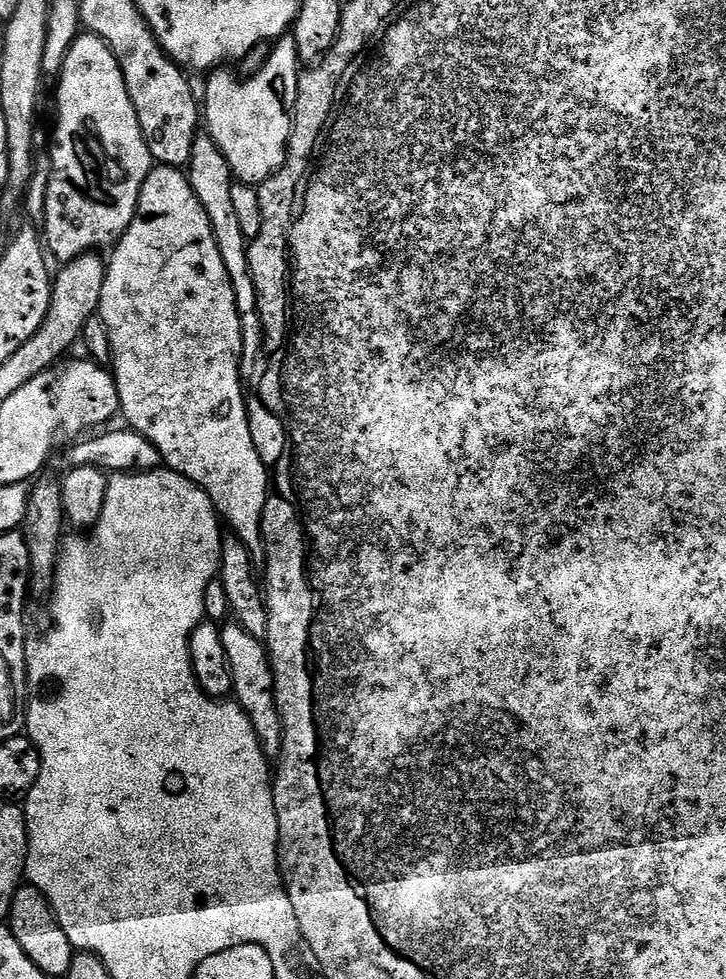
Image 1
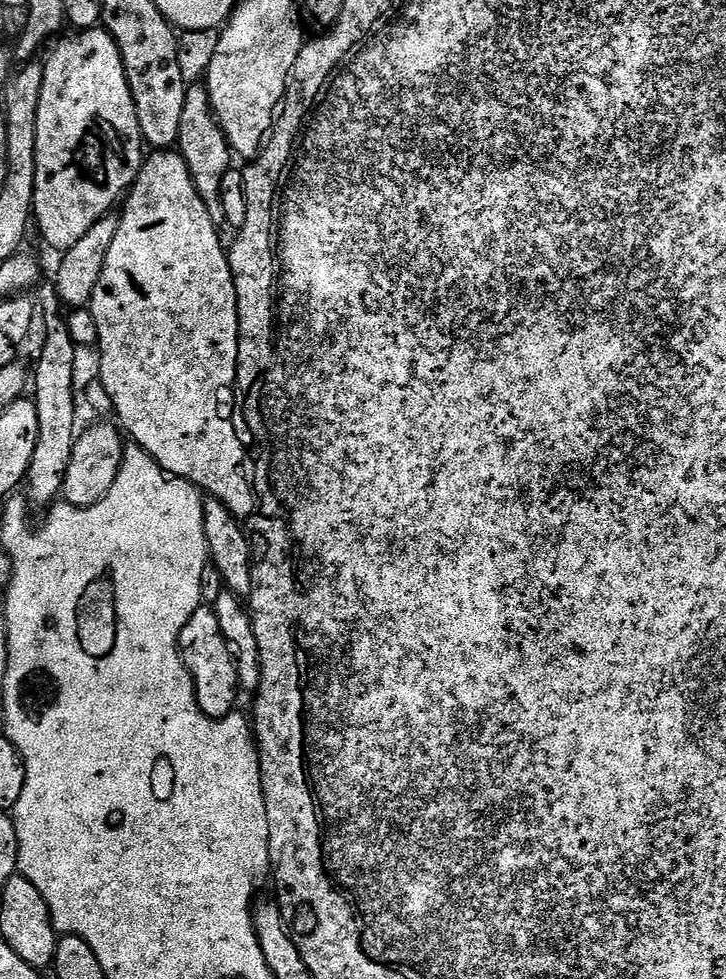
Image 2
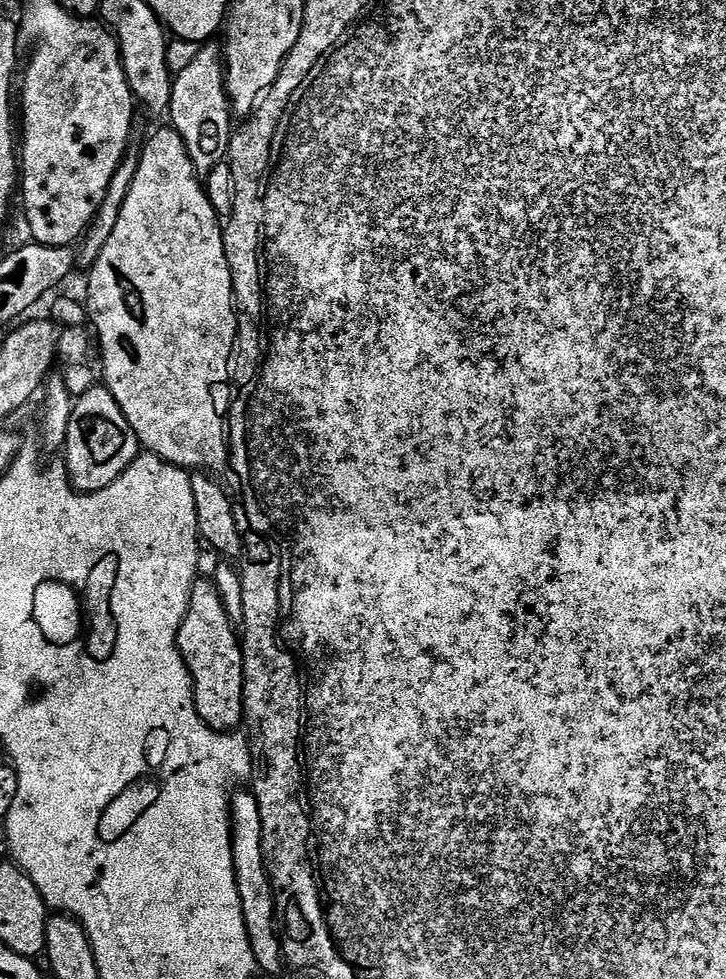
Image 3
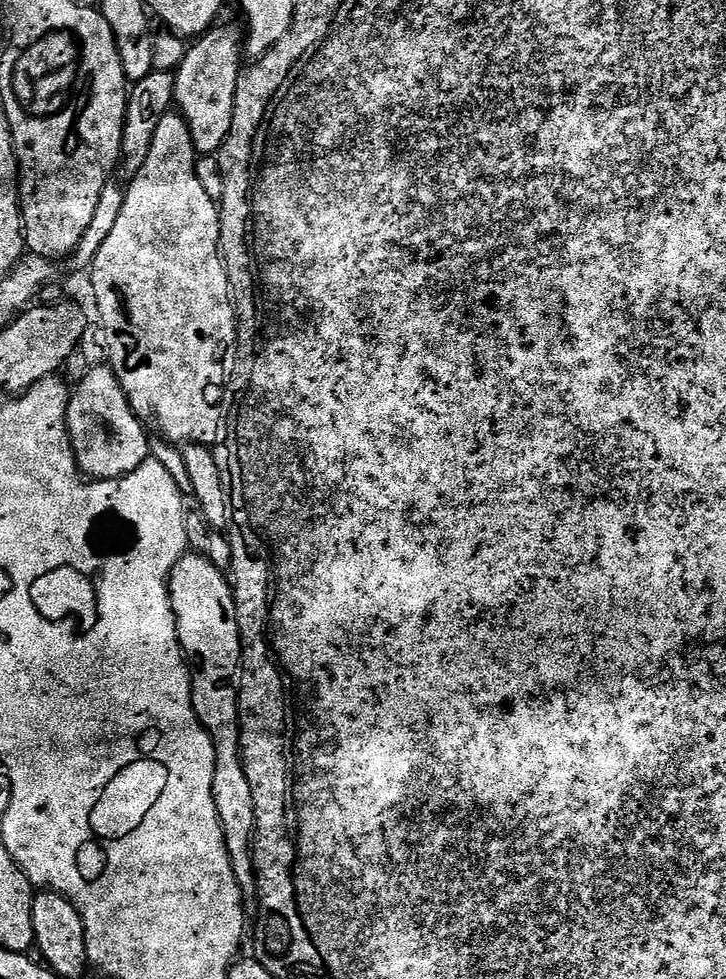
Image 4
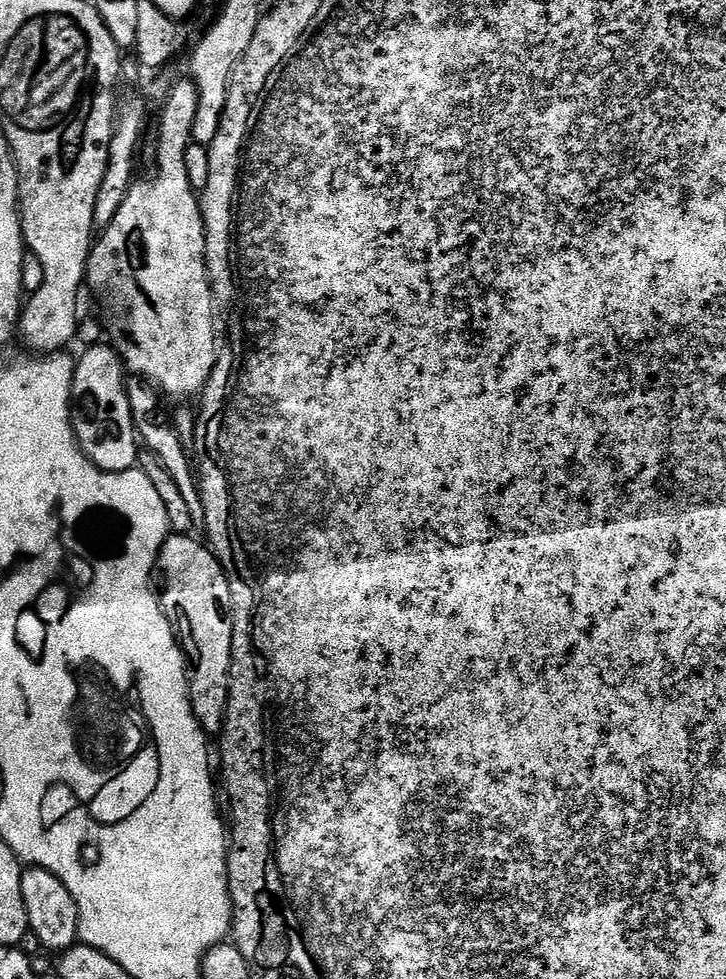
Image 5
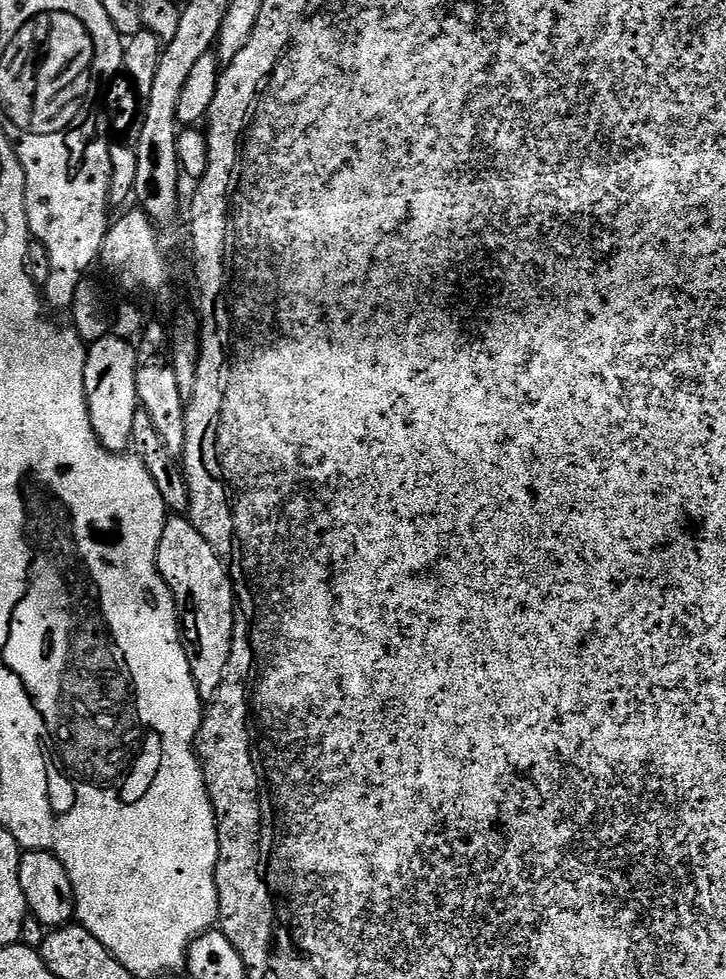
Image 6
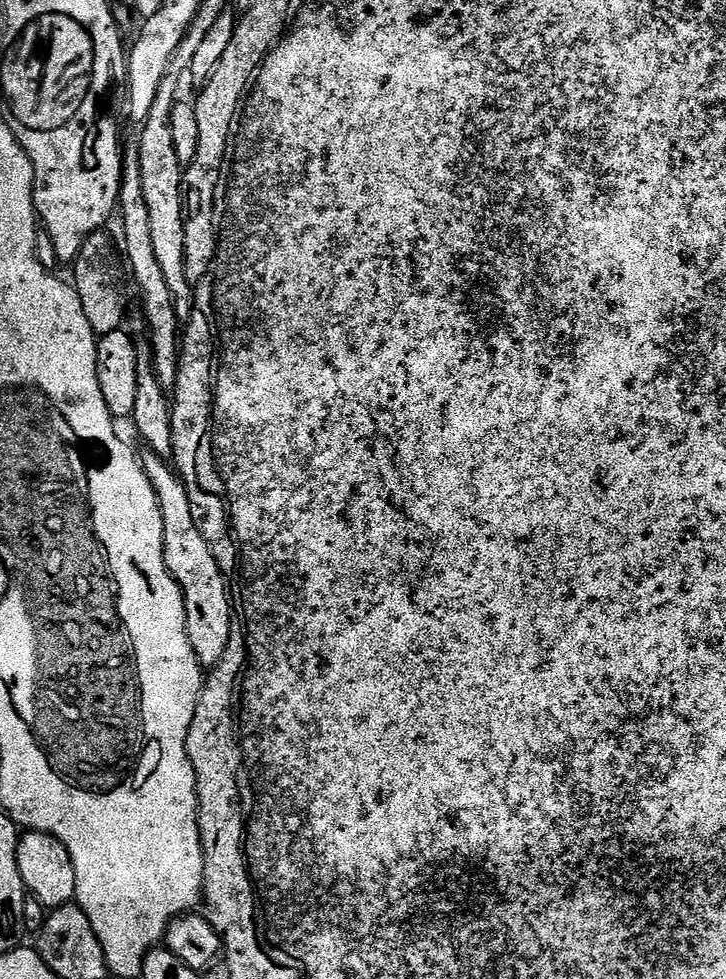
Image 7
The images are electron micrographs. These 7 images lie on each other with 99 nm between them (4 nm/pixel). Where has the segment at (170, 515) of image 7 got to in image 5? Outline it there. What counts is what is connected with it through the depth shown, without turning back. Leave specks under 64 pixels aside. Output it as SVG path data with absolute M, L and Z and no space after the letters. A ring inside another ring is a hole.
M192 534L169 535L160 551L158 572L164 575L162 607L172 622L188 666L188 693L194 718L198 718L205 732L219 734L224 731L224 715L228 709L228 675L232 665L232 595L228 576L220 565L219 555L203 539Z

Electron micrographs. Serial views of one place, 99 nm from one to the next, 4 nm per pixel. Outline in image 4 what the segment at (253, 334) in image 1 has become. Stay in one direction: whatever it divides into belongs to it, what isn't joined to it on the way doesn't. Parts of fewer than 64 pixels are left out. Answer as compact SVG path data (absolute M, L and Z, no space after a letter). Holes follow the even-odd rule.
M220 22L209 28L193 44L187 49L184 60L174 72L176 78L176 99L174 104L179 115L183 116L184 121L190 126L190 138L194 142L197 153L201 157L211 157L213 154L219 153L220 149L224 147L226 138L230 134L230 126L234 118L236 87L242 75L240 55L243 57L246 52L246 36L241 29L239 32L234 25Z

